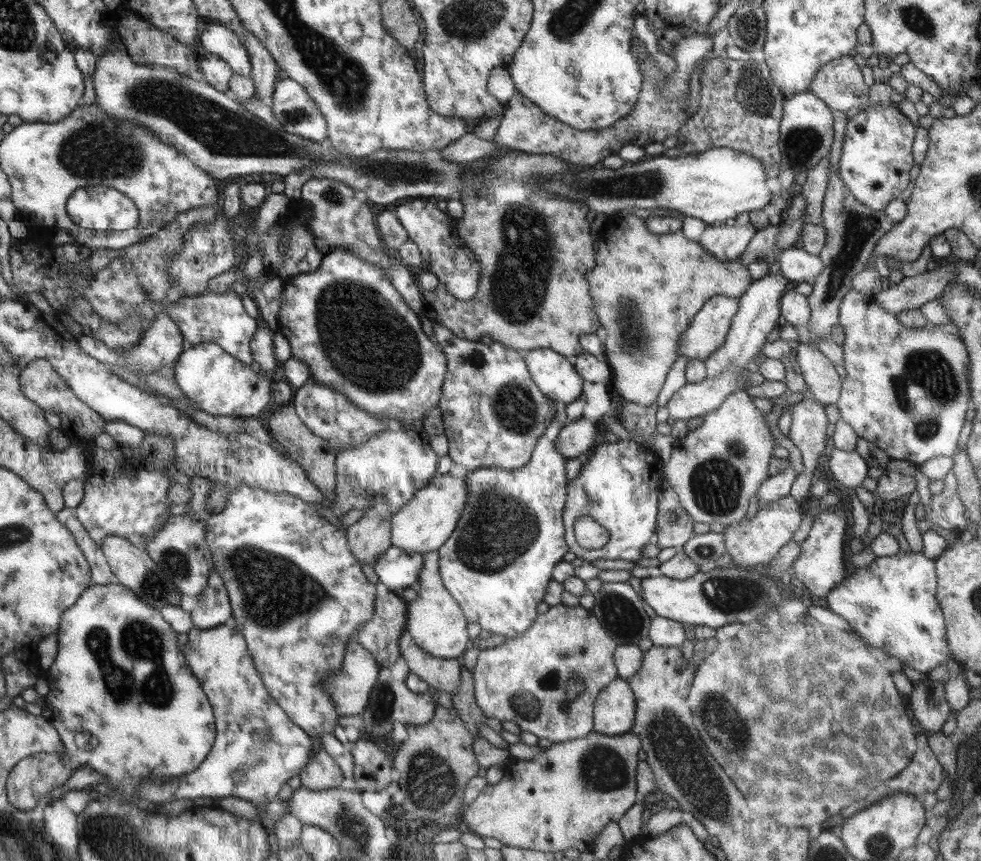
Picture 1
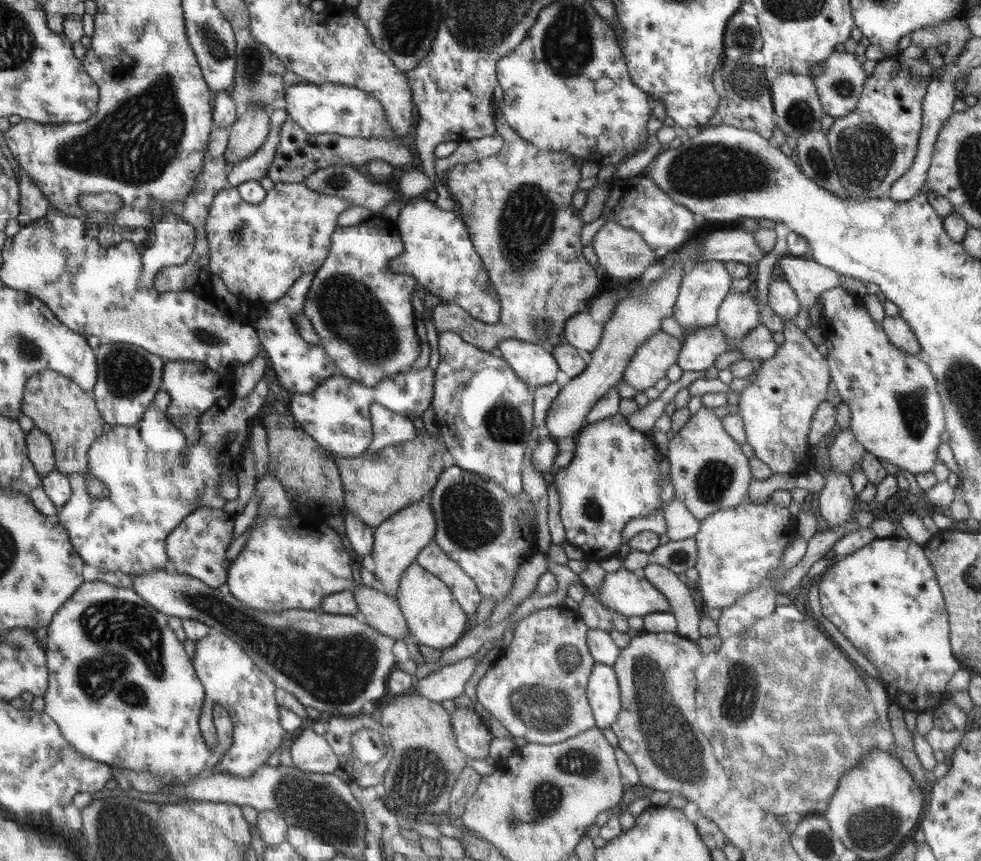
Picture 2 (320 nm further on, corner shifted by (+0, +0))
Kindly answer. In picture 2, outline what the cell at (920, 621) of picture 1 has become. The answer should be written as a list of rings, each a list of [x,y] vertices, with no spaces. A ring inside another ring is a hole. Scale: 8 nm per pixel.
[[[895,536],[874,539],[852,554],[838,558],[821,575],[818,588],[822,614],[881,674],[879,680],[890,702],[917,714],[941,706],[948,698],[948,683],[961,664],[952,653],[948,611],[923,546]]]

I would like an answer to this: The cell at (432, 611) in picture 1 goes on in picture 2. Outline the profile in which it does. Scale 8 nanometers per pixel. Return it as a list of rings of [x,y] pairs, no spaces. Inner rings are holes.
[[[415,560],[408,565],[395,598],[402,607],[404,619],[415,641],[436,650],[444,650],[456,645],[458,638],[464,637],[468,616],[451,587],[439,576],[432,574]]]

